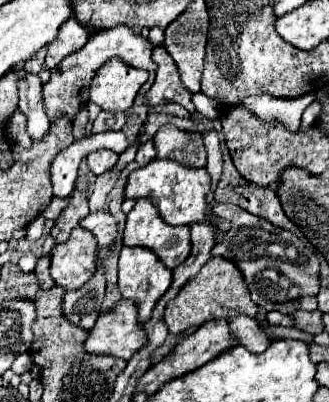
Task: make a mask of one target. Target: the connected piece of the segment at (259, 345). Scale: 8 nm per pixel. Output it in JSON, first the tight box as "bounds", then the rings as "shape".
{"bounds":[229,316,271,354],"shape":[[[237,316],[237,318],[229,320],[229,326],[233,328],[233,336],[237,336],[239,344],[245,346],[249,352],[261,354],[261,352],[265,352],[269,348],[271,340],[261,330],[257,320],[253,320],[249,316]]]}

